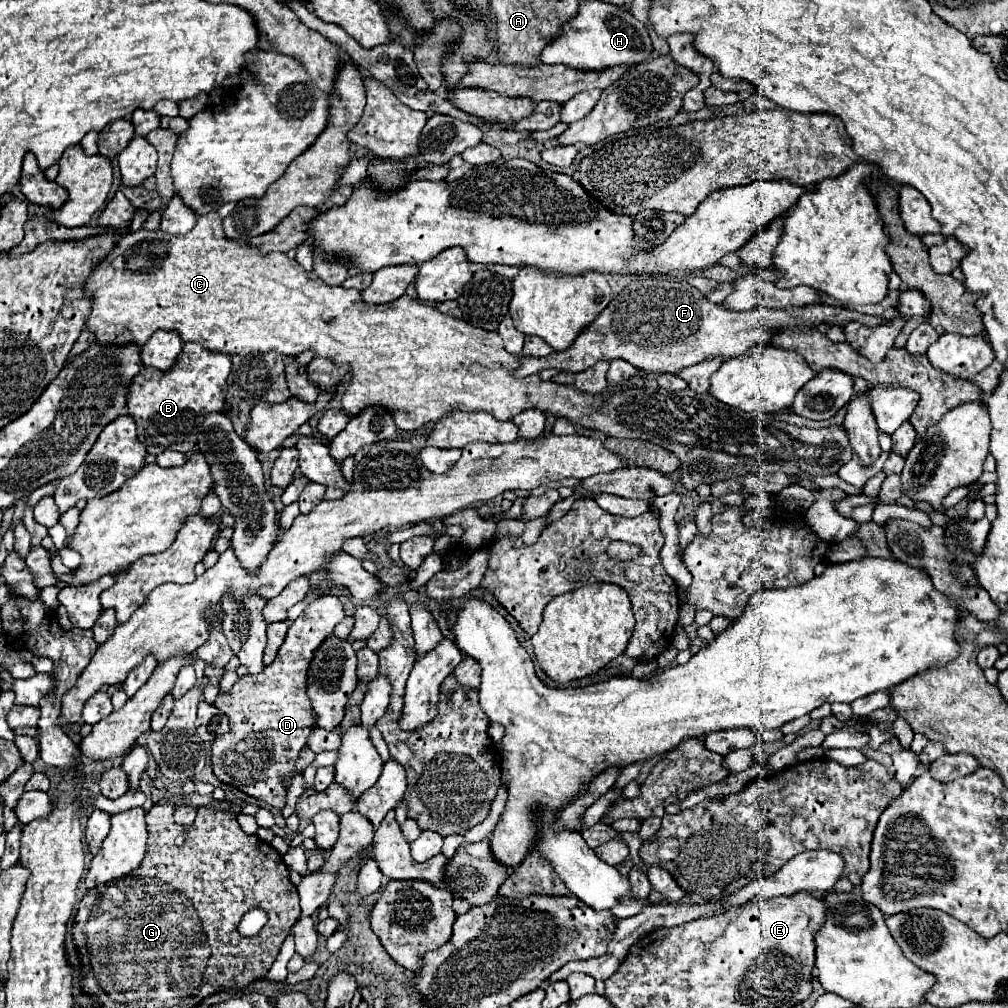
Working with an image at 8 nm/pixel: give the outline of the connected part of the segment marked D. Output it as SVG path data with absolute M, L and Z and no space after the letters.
M321 596L317 598L291 626L287 632L285 642L279 648L277 658L263 668L257 676L241 676L233 688L223 694L219 692L213 706L217 706L227 718L229 718L229 732L215 738L211 746L211 762L213 762L213 774L229 786L235 786L237 790L245 792L247 796L261 800L277 810L283 810L287 802L287 792L281 786L281 778L293 770L299 752L305 748L307 738L311 730L315 728L313 724L313 708L307 698L307 670L309 664L317 652L317 648L333 634L333 628L345 618L343 604L337 596Z

